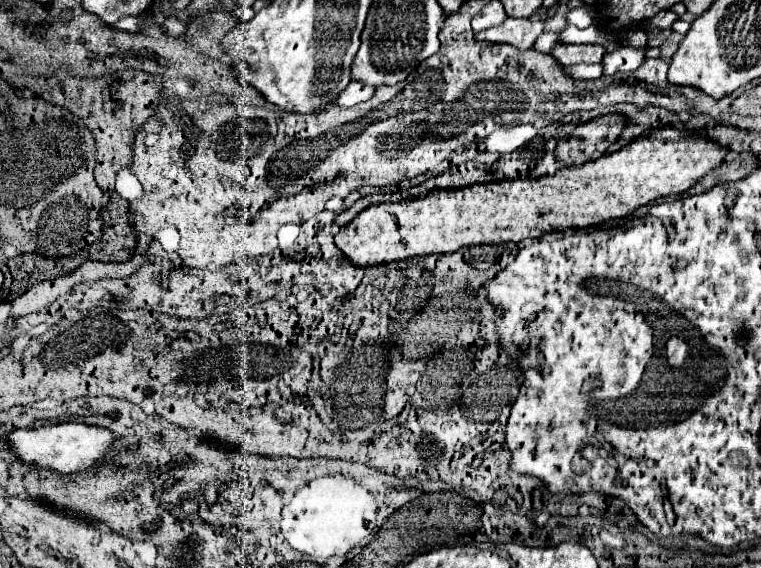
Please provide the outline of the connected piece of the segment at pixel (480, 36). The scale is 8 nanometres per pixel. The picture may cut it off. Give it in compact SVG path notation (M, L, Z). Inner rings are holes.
M507 18L499 26L487 28L485 32L477 32L475 40L511 44L519 50L529 50L541 32L543 32L543 22L541 20L529 20L529 18L513 20L513 18Z

